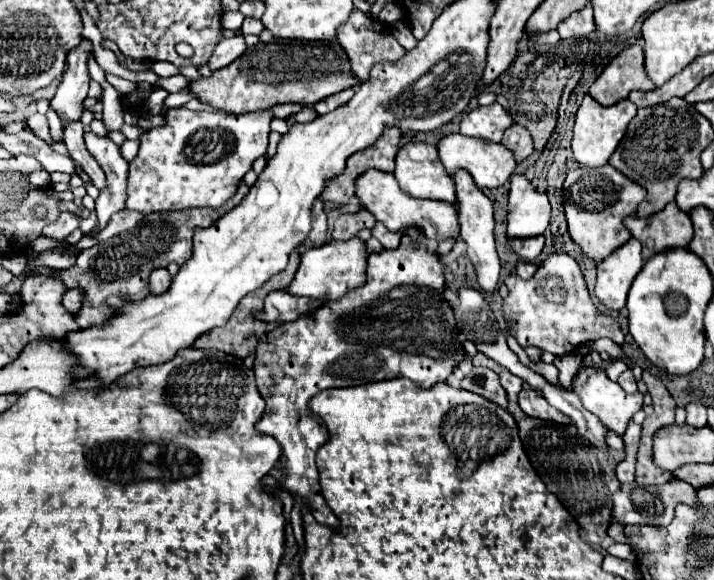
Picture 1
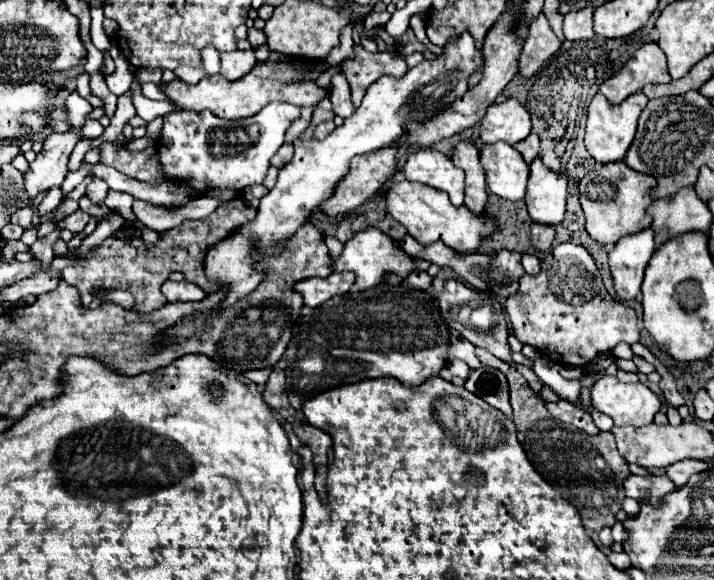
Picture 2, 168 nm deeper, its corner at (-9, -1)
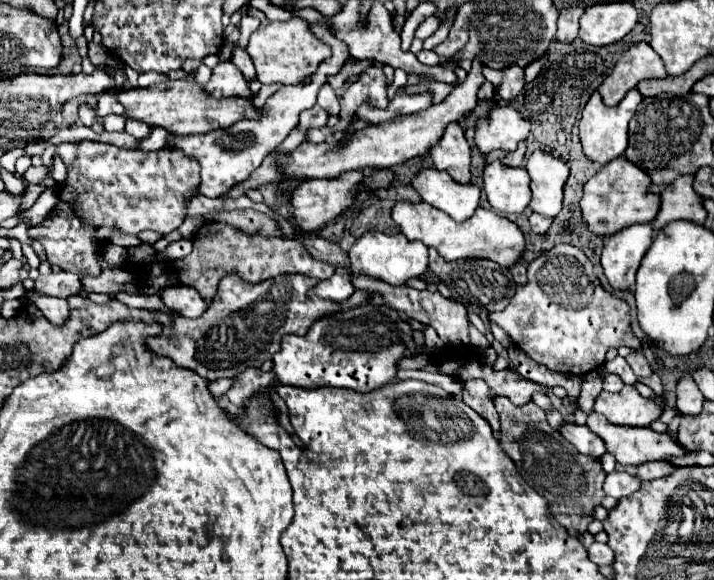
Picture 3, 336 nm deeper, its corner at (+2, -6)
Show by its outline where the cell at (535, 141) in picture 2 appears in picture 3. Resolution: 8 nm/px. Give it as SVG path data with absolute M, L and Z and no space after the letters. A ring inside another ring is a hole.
M521 141L517 151L513 153L487 153L485 163L491 163L491 161L501 161L503 165L509 165L509 167L521 167L525 161L525 143Z

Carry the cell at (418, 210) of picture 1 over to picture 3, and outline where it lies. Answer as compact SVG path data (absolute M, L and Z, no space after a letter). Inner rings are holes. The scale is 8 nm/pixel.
M421 201L421 205L395 205L393 221L401 227L401 233L407 239L411 241L419 239L427 247L435 247L439 255L445 257L445 261L491 259L499 265L513 267L521 261L521 255L525 251L525 237L521 229L513 221L497 215L495 211L483 209L483 207L479 207L469 221L457 223L447 213L431 207L425 201Z

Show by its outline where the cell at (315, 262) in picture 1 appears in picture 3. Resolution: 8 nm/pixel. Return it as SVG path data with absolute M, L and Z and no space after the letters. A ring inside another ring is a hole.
M369 231L361 239L355 241L355 245L349 251L351 259L351 271L381 277L381 281L389 285L403 285L407 279L423 277L429 271L429 249L421 241L409 241L405 235L385 235Z

